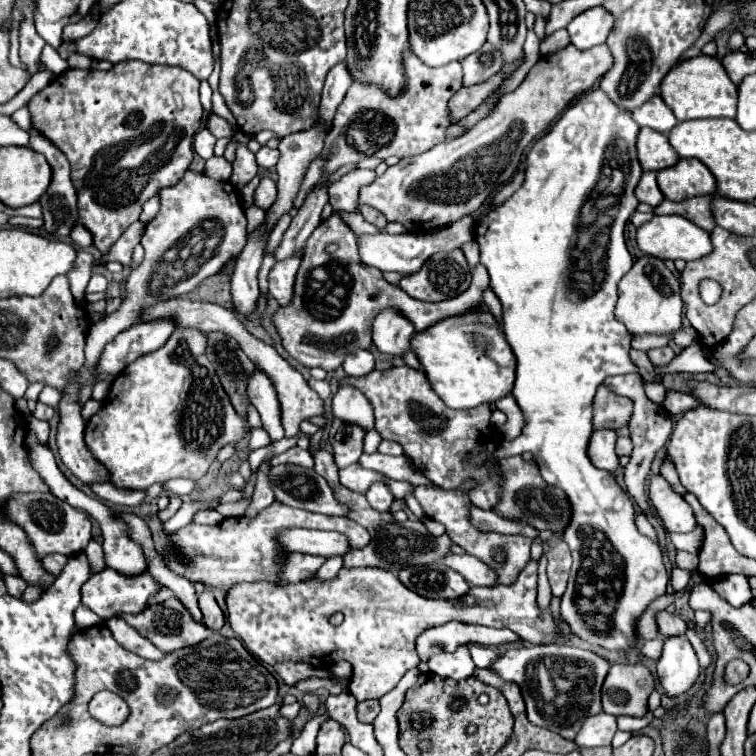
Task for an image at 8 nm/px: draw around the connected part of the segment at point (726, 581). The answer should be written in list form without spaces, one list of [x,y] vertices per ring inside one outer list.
[[[730,574],[730,576],[718,576],[718,580],[708,580],[710,588],[718,592],[728,604],[732,606],[742,606],[752,600],[750,594],[750,584],[744,574]]]

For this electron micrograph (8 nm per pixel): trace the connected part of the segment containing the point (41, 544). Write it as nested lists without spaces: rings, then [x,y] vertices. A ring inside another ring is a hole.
[[[12,494],[6,504],[6,516],[22,526],[26,534],[30,536],[32,544],[36,546],[36,552],[40,558],[46,554],[58,552],[64,556],[72,556],[78,552],[84,552],[88,542],[92,540],[92,524],[86,512],[72,508],[68,502],[56,498],[54,494]]]

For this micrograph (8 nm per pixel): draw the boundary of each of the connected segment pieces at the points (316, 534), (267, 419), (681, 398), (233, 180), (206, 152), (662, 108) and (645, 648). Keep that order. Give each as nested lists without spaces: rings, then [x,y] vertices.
[[[292,528],[284,530],[282,546],[290,552],[304,552],[304,554],[316,554],[316,556],[344,556],[350,550],[350,540],[342,536],[340,532],[322,532],[322,530],[302,530]]]
[[[254,368],[248,380],[248,392],[250,402],[258,408],[262,426],[270,434],[272,442],[284,438],[284,428],[280,424],[280,402],[278,402],[278,392],[272,384],[272,380],[260,370]]]
[[[666,390],[666,398],[664,398],[664,408],[672,414],[672,416],[680,416],[692,408],[698,406],[698,400],[686,392],[678,392],[678,390]]]
[[[238,132],[236,134],[236,140],[240,142],[240,146],[238,146],[238,150],[236,150],[236,160],[232,162],[232,166],[234,166],[234,172],[232,172],[232,176],[230,176],[230,184],[232,186],[236,186],[236,188],[242,188],[244,184],[248,184],[254,176],[256,176],[256,172],[258,172],[258,164],[256,164],[256,160],[254,160],[254,154],[248,150],[248,138],[242,134],[242,132]]]
[[[202,128],[196,136],[194,136],[194,152],[198,156],[202,156],[204,160],[212,158],[214,156],[214,144],[216,144],[216,138],[210,134],[208,128]]]
[[[656,94],[640,108],[632,110],[632,118],[638,122],[638,126],[648,126],[656,132],[668,134],[676,126],[676,116],[670,112],[670,108],[664,104],[664,100]]]
[[[658,636],[658,638],[654,638],[654,640],[646,640],[646,642],[640,644],[640,652],[642,652],[646,658],[658,660],[660,654],[662,654],[662,642],[664,642],[662,636]]]

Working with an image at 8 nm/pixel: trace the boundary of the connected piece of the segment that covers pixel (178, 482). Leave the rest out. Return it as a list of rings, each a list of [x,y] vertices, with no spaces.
[[[174,478],[174,480],[168,480],[166,484],[162,484],[162,488],[168,492],[168,494],[174,494],[174,496],[186,496],[194,490],[194,480],[184,480],[184,478]]]

